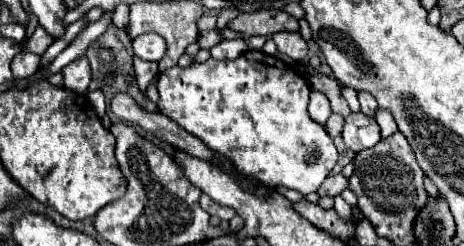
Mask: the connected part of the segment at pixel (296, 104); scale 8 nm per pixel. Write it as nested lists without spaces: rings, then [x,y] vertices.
[[[244,51],[234,61],[208,59],[204,63],[192,63],[190,67],[172,67],[162,73],[158,83],[158,109],[166,117],[174,119],[188,133],[202,139],[212,151],[226,157],[234,167],[264,185],[296,189],[302,195],[318,191],[322,181],[330,175],[336,165],[338,151],[334,141],[322,125],[308,119],[308,95],[310,85],[284,61],[266,55],[262,51]]]

